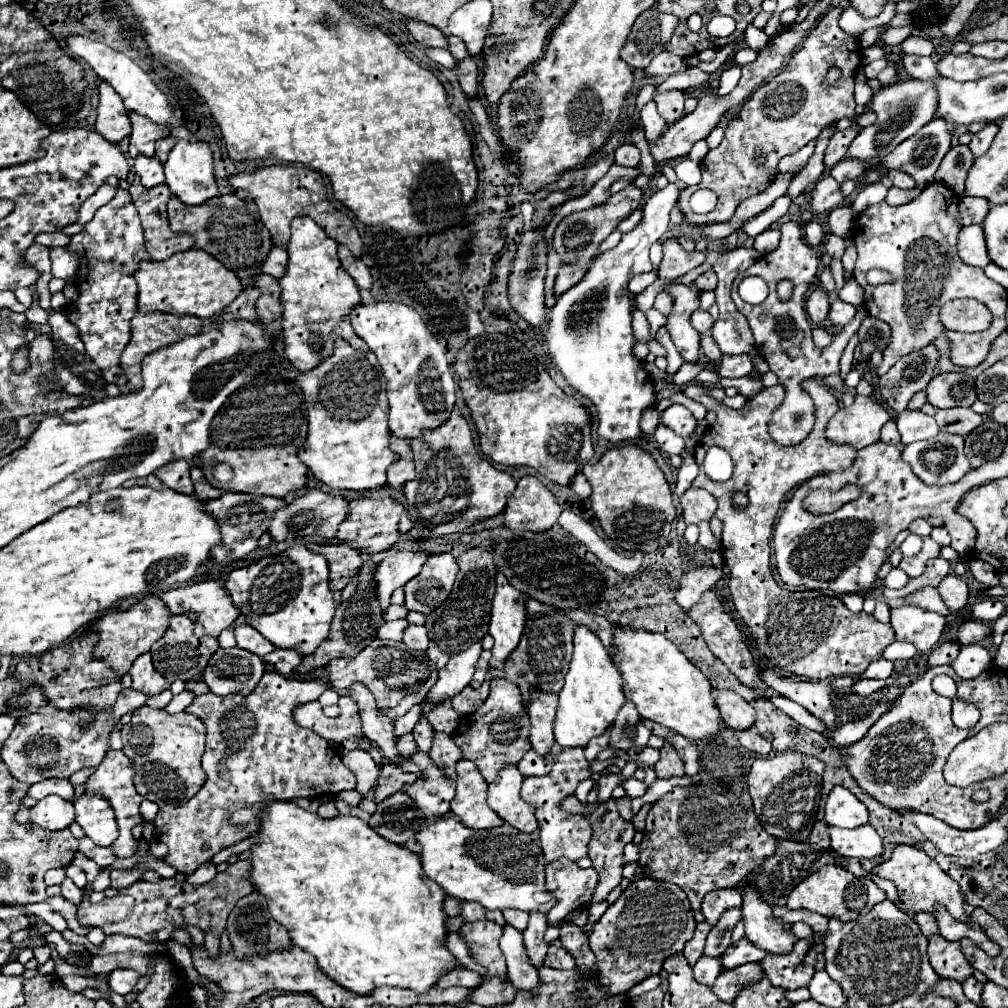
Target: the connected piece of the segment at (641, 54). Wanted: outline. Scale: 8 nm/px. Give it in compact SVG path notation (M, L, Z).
M656 8L646 10L634 22L620 56L632 68L648 66L650 60L664 50L664 44L670 40L676 26L678 18L674 14L664 14Z

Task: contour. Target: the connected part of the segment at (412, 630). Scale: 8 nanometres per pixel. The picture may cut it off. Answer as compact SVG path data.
M408 624L408 628L404 630L404 638L402 642L412 648L412 650L420 650L424 652L428 648L428 636L424 632L424 626L418 626L418 624Z

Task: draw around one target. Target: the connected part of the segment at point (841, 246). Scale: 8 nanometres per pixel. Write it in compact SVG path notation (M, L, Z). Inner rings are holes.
M832 234L832 236L828 236L824 248L826 248L826 252L828 252L832 258L842 258L842 254L844 254L844 250L846 250L846 242L844 242L844 238Z

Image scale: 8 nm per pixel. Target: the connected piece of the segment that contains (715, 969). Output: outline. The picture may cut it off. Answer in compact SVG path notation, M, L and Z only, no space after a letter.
M702 956L696 966L694 966L694 978L704 984L704 986L712 986L716 976L722 972L720 968L720 958L708 958L708 956Z

